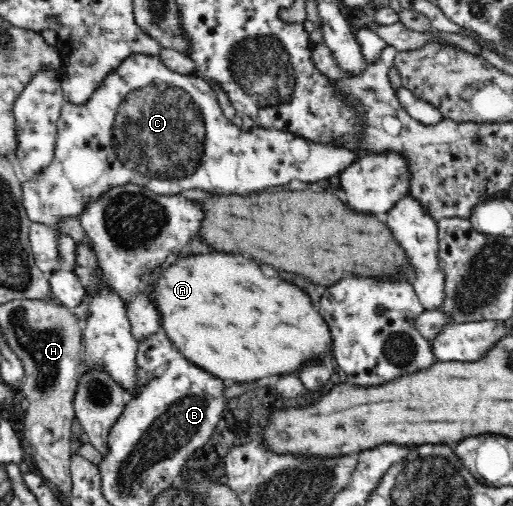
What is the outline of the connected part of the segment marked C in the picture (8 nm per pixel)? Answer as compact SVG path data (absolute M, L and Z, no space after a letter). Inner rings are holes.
M135 54L126 57L122 63L119 63L118 67L114 67L110 73L106 73L106 77L102 79L100 85L96 87L94 93L90 95L90 99L86 101L86 103L80 105L68 102L63 103L61 115L56 126L54 157L52 157L52 161L50 161L46 167L42 167L42 171L38 171L36 176L23 184L22 203L24 204L28 219L30 219L30 223L42 223L46 226L50 226L50 228L56 232L56 242L58 242L58 247L56 248L58 248L59 262L68 263L71 267L70 271L75 271L75 262L76 259L78 259L78 243L76 243L65 231L61 231L59 223L68 218L76 218L76 220L79 220L80 214L89 203L95 202L108 190L112 190L113 187L124 187L128 184L136 184L140 187L150 189L158 195L178 195L182 193L182 191L186 191L186 189L204 189L204 191L209 191L216 196L227 196L232 194L241 196L250 195L251 193L265 191L266 189L272 190L278 186L286 185L286 183L290 183L292 179L299 179L304 183L324 181L332 177L332 175L341 174L342 171L349 165L352 165L359 156L360 155L354 154L354 152L350 150L346 150L346 148L317 144L286 131L274 129L266 130L258 126L252 128L249 132L242 131L242 129L233 125L224 116L215 88L203 77L198 76L196 72L186 75L174 73L174 71L168 70L166 64L158 56Z

